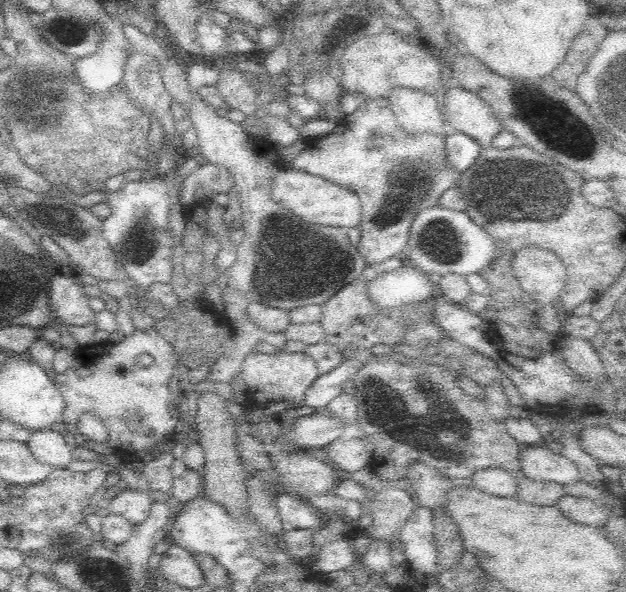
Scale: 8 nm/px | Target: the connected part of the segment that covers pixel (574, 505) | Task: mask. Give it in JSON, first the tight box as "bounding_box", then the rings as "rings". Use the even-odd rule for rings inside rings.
{"bounding_box":[555,495,610,529],"rings":[[[562,495],[555,505],[563,511],[563,515],[574,522],[603,529],[610,508],[591,499]]]}

